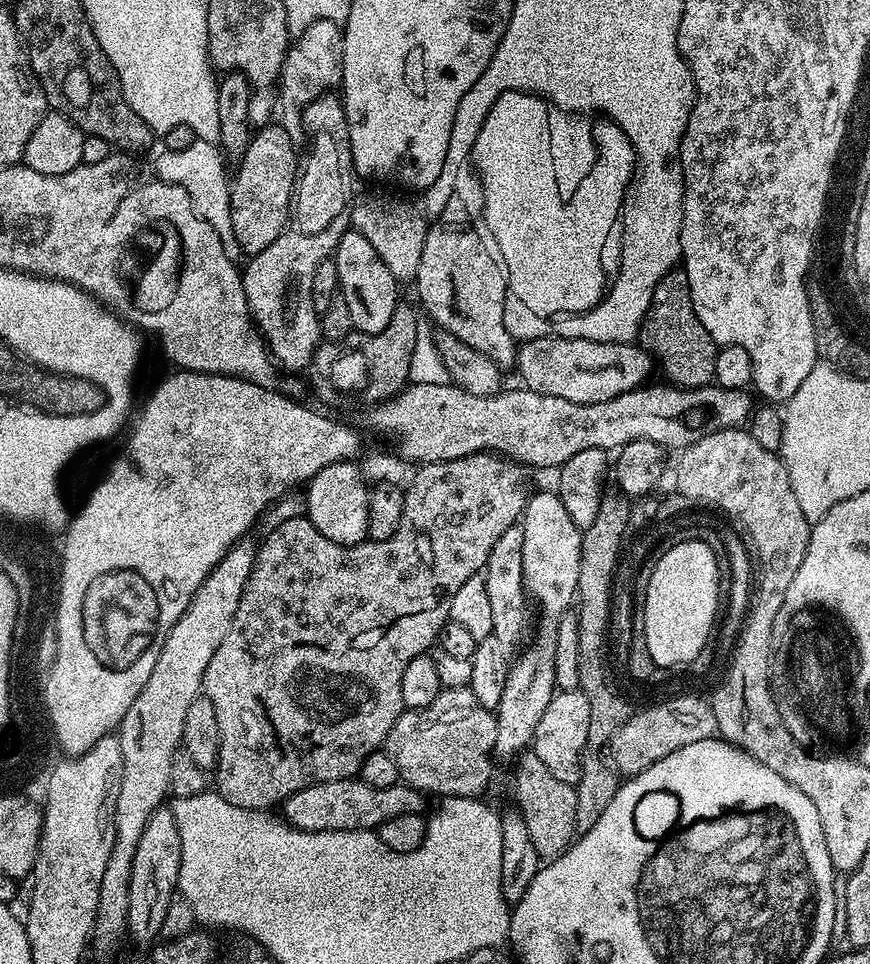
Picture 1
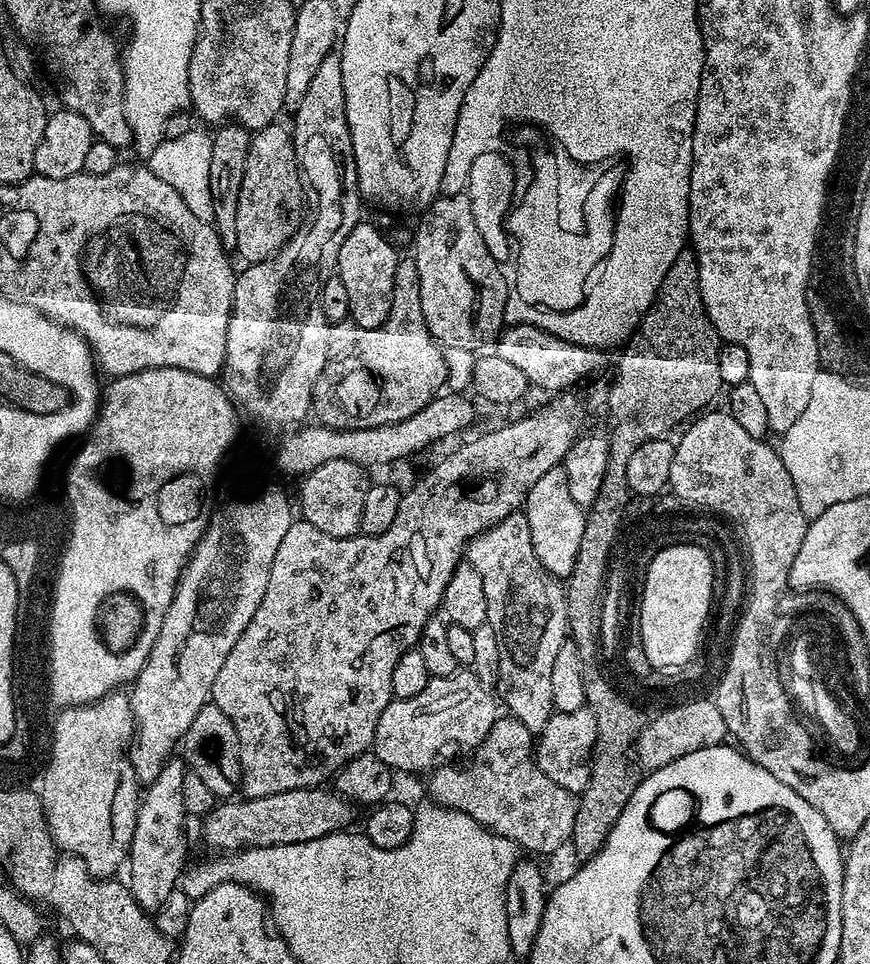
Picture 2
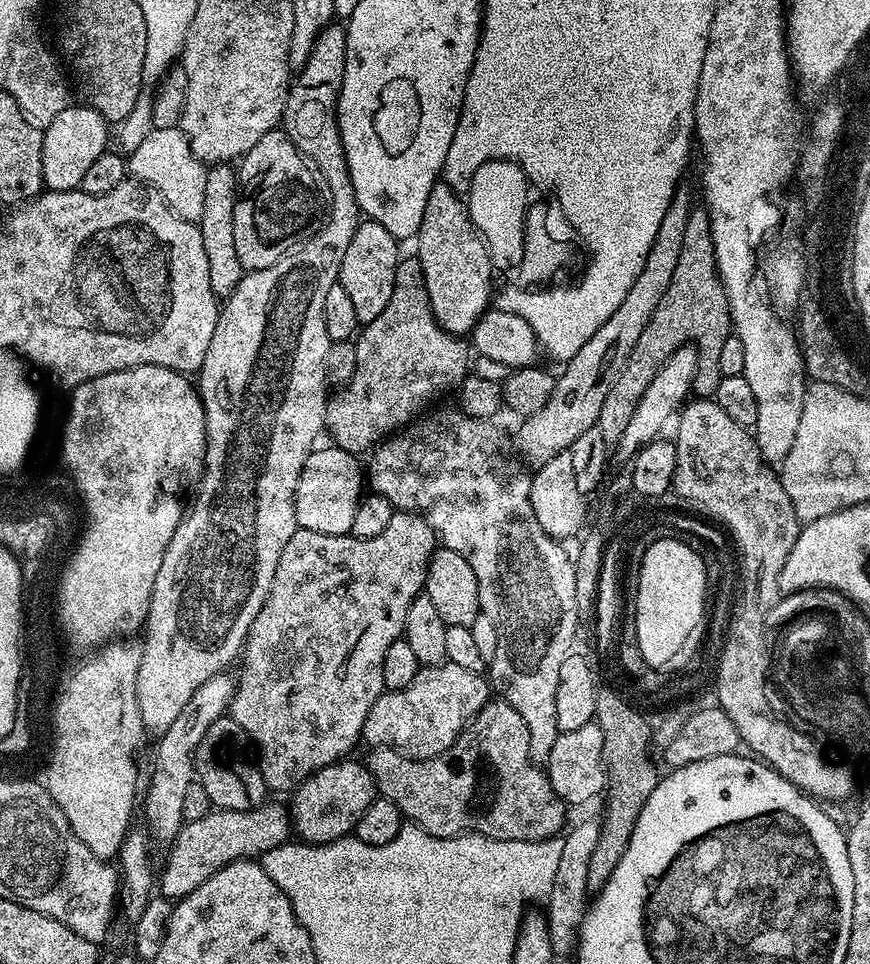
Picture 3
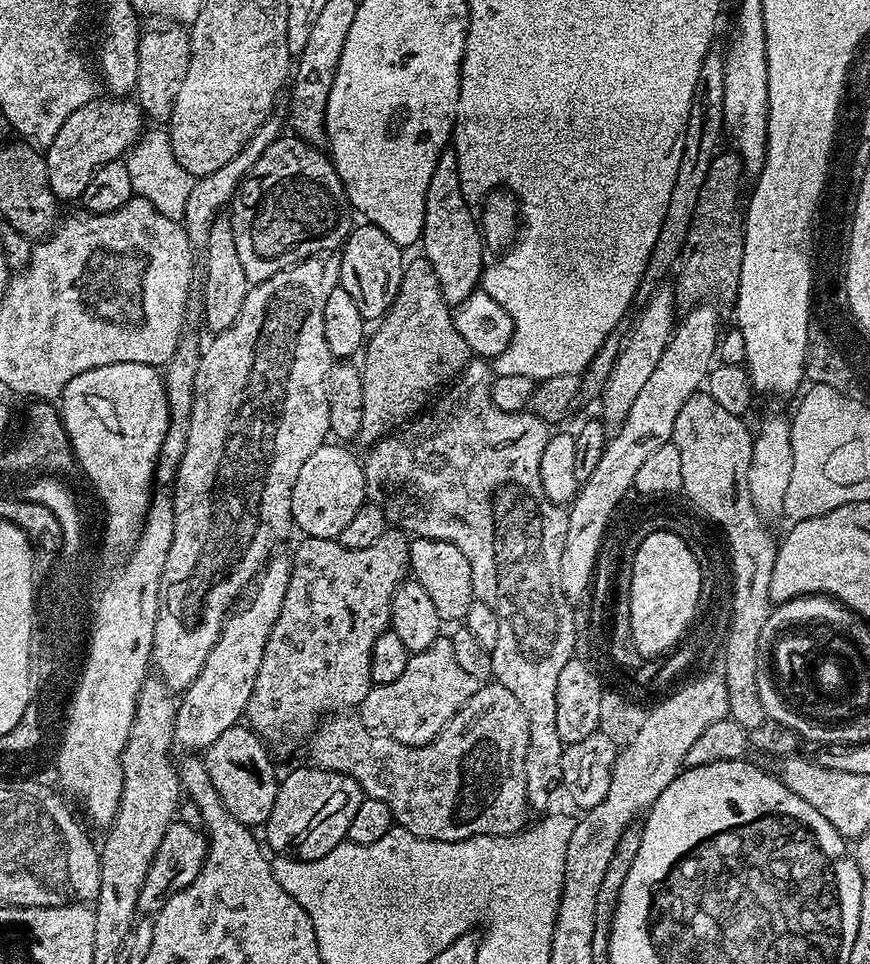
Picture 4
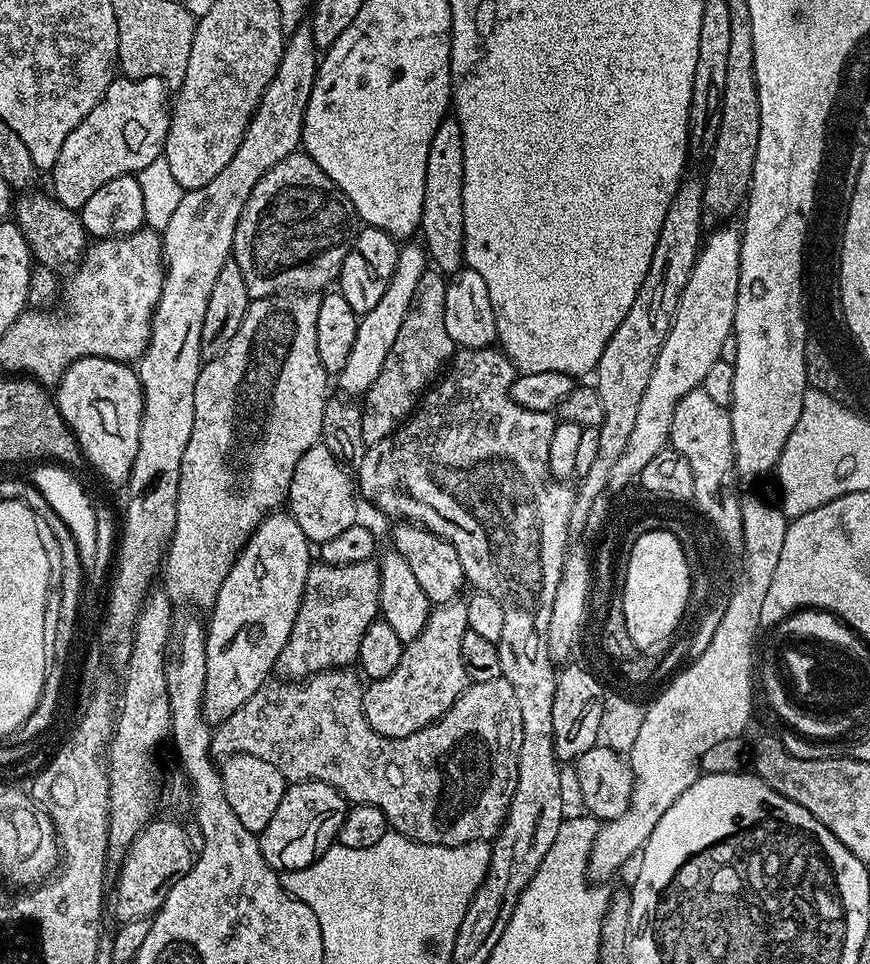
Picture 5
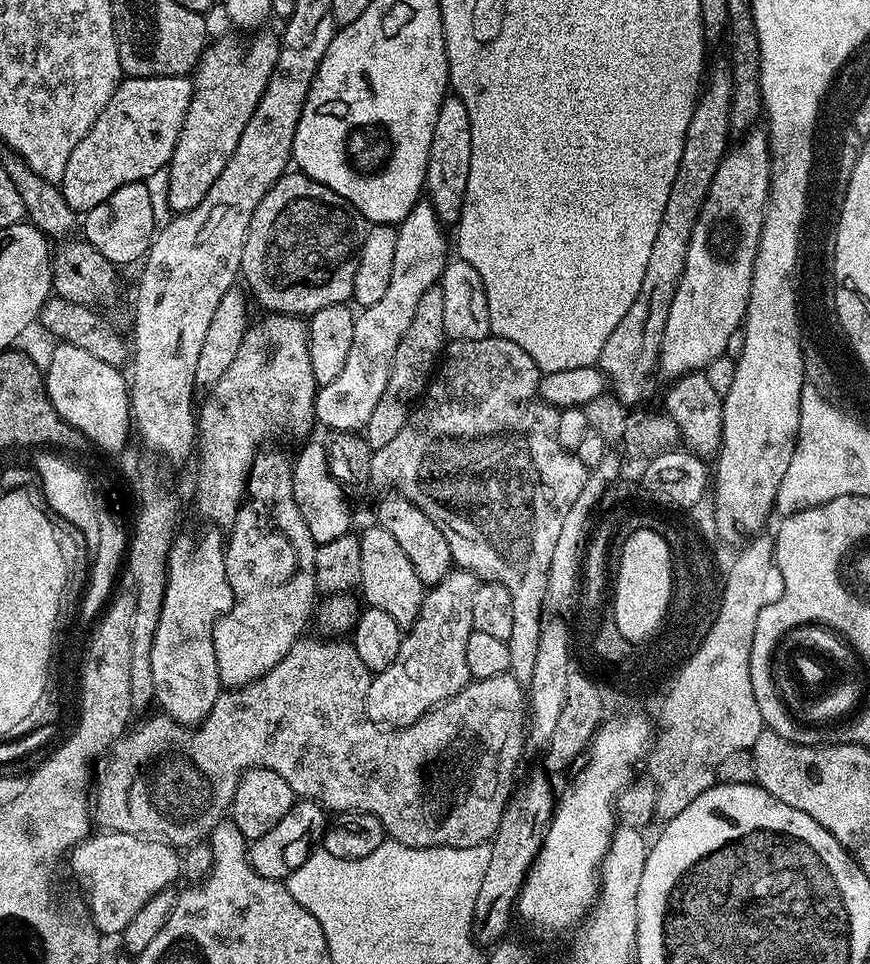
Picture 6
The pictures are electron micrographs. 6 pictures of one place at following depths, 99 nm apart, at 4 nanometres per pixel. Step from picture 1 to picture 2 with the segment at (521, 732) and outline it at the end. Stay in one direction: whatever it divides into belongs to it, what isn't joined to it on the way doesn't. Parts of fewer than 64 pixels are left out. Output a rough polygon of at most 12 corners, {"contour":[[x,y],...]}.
{"contour":[[563,467],[530,486],[523,514],[547,572],[575,570],[585,509]]}

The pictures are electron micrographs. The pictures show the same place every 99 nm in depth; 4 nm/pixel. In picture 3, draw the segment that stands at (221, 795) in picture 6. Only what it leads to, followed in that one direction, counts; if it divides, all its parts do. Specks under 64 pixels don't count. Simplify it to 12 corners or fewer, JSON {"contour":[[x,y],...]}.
{"contour":[[489,699],[414,760],[379,746],[377,793],[432,836],[559,836],[564,801],[518,710]]}

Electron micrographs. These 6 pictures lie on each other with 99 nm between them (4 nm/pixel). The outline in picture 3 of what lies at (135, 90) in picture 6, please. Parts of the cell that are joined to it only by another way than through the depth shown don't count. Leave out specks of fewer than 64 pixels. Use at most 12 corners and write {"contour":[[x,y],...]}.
{"contour":[[69,106],[44,129],[49,192],[79,188],[109,147],[110,125]]}

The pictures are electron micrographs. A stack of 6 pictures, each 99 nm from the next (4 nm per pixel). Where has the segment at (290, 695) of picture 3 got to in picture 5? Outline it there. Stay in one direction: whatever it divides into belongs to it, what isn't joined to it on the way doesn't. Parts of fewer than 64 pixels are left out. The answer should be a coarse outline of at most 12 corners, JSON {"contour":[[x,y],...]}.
{"contour":[[313,563],[275,675],[355,665],[380,565]]}

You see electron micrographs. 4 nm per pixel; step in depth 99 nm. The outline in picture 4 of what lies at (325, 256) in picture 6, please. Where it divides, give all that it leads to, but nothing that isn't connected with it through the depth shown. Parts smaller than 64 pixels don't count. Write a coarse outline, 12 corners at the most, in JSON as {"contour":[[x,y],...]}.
{"contour":[[281,134],[230,205],[249,285],[343,245],[331,159]]}

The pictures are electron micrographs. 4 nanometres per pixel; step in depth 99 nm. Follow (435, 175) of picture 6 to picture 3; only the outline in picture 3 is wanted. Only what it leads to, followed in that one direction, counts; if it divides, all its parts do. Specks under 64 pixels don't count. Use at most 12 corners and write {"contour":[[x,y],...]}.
{"contour":[[438,182],[415,237],[445,331],[471,333],[494,269],[465,197]]}

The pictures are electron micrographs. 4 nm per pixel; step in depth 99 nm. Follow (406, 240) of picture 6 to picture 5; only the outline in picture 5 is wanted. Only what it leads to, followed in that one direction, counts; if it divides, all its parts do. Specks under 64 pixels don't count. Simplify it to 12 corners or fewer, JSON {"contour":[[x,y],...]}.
{"contour":[[400,248],[390,286],[360,316],[358,338],[338,374],[360,398],[382,374],[386,354],[414,308],[430,257]]}

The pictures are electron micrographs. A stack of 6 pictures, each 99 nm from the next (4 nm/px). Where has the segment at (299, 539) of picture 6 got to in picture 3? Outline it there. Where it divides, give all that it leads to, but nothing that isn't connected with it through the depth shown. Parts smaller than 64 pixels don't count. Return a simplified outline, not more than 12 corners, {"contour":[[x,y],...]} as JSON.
{"contour":[[202,682],[155,741],[142,796],[153,841],[176,839],[196,751],[236,692]]}

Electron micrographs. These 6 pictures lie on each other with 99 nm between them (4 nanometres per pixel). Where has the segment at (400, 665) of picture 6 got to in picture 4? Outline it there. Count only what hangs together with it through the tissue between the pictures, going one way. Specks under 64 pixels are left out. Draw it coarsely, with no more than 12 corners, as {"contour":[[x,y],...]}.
{"contour":[[451,639],[411,653],[358,705],[366,730],[422,746],[478,682]]}

